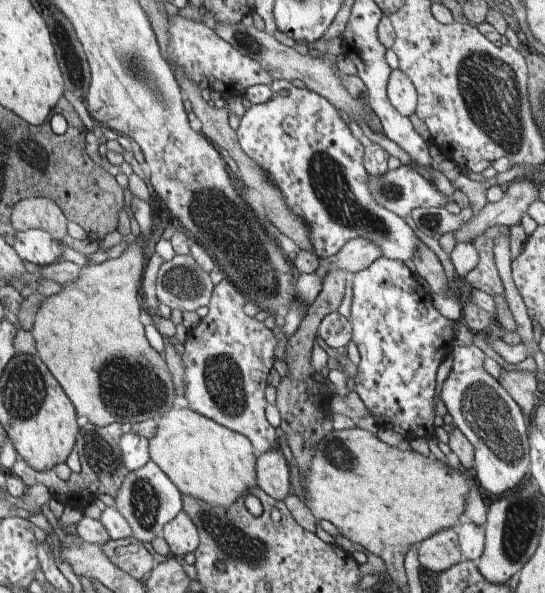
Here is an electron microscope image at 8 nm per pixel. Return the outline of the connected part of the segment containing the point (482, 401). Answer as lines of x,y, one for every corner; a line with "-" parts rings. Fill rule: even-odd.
475,345
454,346
452,355
452,369
443,382
440,399
447,408
449,425
456,427
473,446
475,450
476,482
481,490
486,490
494,496
506,494
510,488
516,488
529,470
529,426
516,401
508,391
486,369
484,361
486,354

